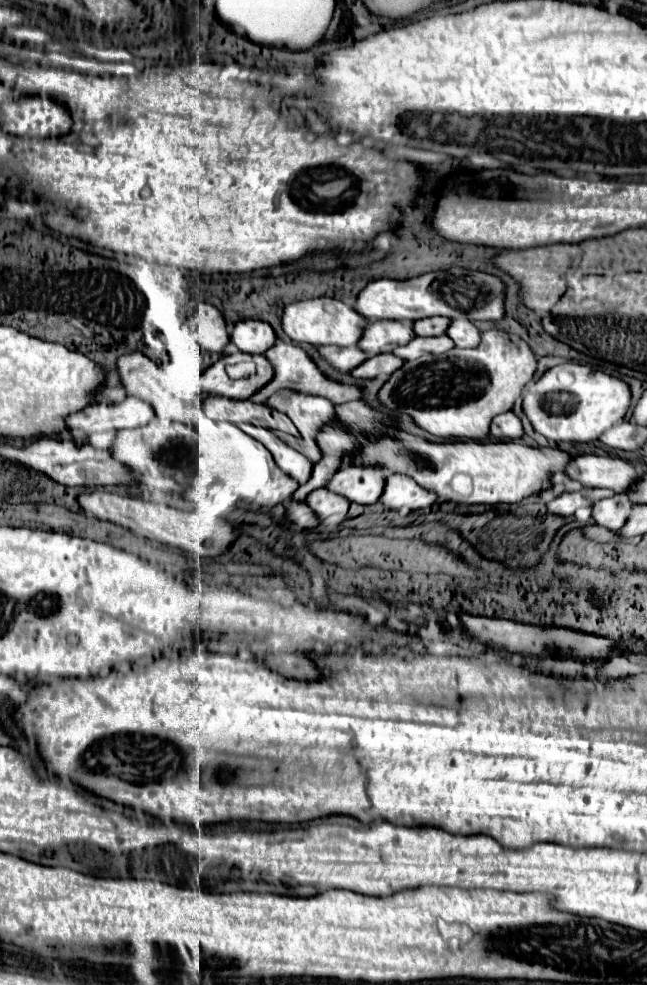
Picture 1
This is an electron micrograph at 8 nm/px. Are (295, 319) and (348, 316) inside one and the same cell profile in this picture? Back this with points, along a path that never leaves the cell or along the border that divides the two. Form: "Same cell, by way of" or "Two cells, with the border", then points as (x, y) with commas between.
Same cell, by way of (298, 320), (309, 329)

